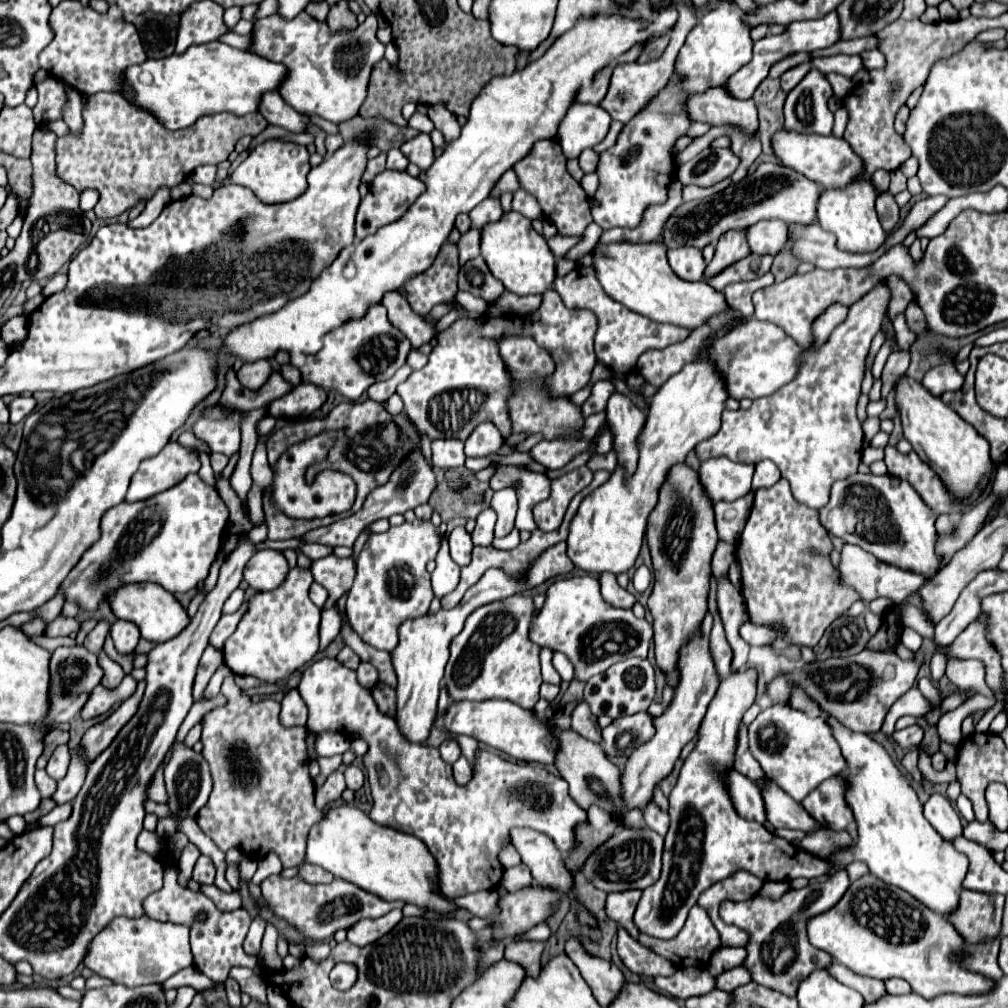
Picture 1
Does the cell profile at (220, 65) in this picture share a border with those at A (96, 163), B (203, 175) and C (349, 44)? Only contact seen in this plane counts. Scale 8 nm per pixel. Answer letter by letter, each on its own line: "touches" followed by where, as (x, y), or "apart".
A: touches (193, 123)
B: apart
C: touches (274, 61)

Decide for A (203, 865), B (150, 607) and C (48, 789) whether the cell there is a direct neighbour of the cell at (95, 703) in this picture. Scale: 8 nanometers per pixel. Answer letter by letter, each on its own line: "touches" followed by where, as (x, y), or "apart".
A: apart
B: apart
C: apart

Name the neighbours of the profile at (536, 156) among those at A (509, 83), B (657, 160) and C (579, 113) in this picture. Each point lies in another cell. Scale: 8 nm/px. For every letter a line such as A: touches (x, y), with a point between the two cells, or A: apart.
A: touches (530, 149)
B: touches (591, 213)
C: touches (561, 148)

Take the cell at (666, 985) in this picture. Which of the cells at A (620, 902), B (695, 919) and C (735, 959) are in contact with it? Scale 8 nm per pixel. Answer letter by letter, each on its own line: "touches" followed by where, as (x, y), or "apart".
A: apart
B: touches (693, 966)
C: touches (710, 972)

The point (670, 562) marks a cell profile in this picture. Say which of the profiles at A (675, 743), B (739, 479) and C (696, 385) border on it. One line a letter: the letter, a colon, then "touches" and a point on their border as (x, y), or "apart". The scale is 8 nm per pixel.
A: touches (684, 646)
B: touches (702, 490)
C: touches (658, 497)

